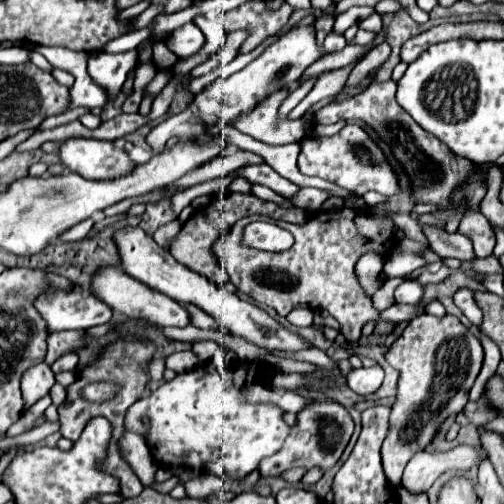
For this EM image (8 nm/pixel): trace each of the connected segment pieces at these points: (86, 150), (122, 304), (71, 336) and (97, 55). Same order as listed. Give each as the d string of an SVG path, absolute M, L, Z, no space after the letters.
M84 137L64 141L60 145L60 159L70 171L96 181L124 177L136 167L130 155L124 149L118 149L112 141Z
M104 267L98 271L98 275L92 281L92 293L96 297L100 297L104 303L108 303L114 311L124 313L128 317L142 317L150 323L158 323L164 327L188 327L192 323L190 313L178 301L174 301L158 291L152 291L150 287L144 287L144 283L132 279L130 275L122 273L116 267Z
M60 331L48 335L48 353L46 361L52 365L62 353L76 351L84 345L84 331Z
M136 49L118 55L94 51L88 59L88 75L94 79L96 85L100 85L106 91L108 99L114 101L126 81L128 71L136 67L136 59L138 59Z

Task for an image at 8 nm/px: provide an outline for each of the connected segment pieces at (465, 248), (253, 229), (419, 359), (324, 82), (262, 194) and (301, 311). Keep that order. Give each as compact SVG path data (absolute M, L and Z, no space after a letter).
M422 225L422 231L426 233L430 247L440 255L440 257L456 257L456 259L472 259L472 241L460 233L446 233L442 227L426 227Z
M256 221L244 229L244 243L248 247L264 249L264 251L284 251L292 247L294 239L288 235L288 231L268 222Z
M422 313L408 321L404 331L396 337L396 341L386 349L386 361L398 371L398 389L396 389L396 401L392 405L390 413L390 429L382 445L382 467L386 481L392 489L400 487L404 465L418 453L424 451L436 437L440 425L452 417L458 415L464 405L468 403L468 391L472 389L472 383L476 381L480 367L482 367L484 351L480 341L454 317L444 315L436 317L430 313Z
M354 61L354 63L346 65L346 67L340 67L340 69L324 71L324 73L318 77L314 89L298 103L288 114L287 118L300 118L301 114L304 115L314 103L318 103L318 101L322 101L322 99L326 99L326 97L336 95L336 93L344 87L344 83L346 83L346 79L348 79L348 75L350 75L350 71L352 71L352 67L354 67L356 63L358 63L358 61Z
M253 184L251 193L264 201L274 202L285 208L293 207L293 204L288 199L280 196L266 186Z
M296 308L287 315L287 320L299 327L308 327L313 324L314 312L308 308Z

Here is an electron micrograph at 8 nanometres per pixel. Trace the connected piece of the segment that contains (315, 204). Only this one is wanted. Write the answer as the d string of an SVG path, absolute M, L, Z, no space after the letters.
M304 187L304 189L300 189L300 193L298 193L296 197L292 197L292 203L296 205L296 208L306 211L318 211L320 210L320 205L322 205L328 197L332 197L330 191Z

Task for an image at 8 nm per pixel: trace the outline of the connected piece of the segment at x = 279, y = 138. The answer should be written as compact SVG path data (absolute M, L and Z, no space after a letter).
M278 91L276 95L270 95L256 111L250 111L244 115L244 119L236 119L234 127L242 133L252 135L258 141L272 143L272 145L284 145L300 141L304 133L302 123L286 123L278 121L278 107L288 97L288 91Z

